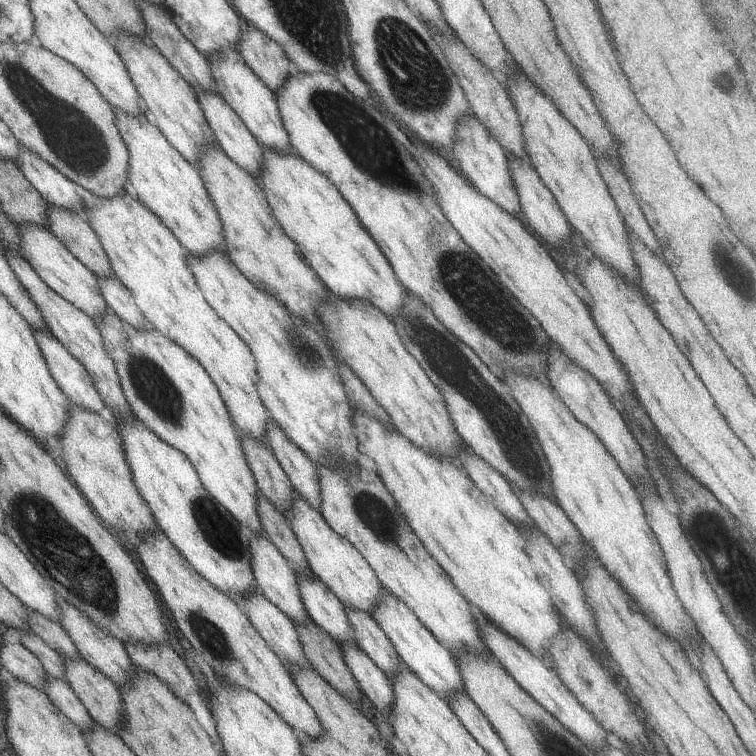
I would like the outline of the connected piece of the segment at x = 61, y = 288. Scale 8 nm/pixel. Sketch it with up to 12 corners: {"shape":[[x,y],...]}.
{"shape":[[22,225],[21,254],[44,284],[95,322],[97,276],[49,229]]}

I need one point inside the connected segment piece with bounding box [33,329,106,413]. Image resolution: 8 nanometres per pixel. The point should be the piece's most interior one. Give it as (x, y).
(73, 379)

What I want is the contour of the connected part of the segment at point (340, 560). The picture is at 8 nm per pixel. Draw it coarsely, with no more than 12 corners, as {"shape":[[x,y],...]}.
{"shape":[[295,491],[284,516],[309,570],[344,606],[371,614],[372,567]]}

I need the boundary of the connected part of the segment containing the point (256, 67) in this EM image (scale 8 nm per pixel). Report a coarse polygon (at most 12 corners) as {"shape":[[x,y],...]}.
{"shape":[[242,20],[238,52],[270,90],[290,75],[283,48]]}

